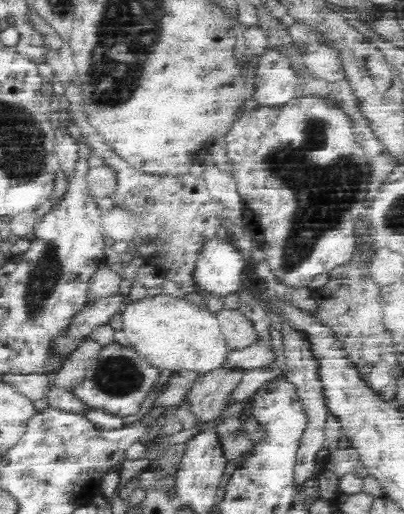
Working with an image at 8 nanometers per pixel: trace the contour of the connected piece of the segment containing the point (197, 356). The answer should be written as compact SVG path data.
M171 294L126 302L116 324L124 331L133 350L143 356L150 367L158 368L165 374L193 371L205 375L223 367L231 353L216 316Z

